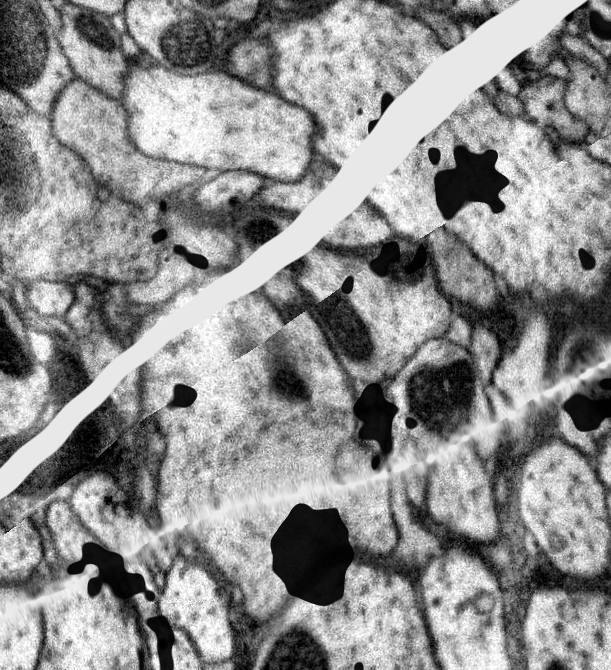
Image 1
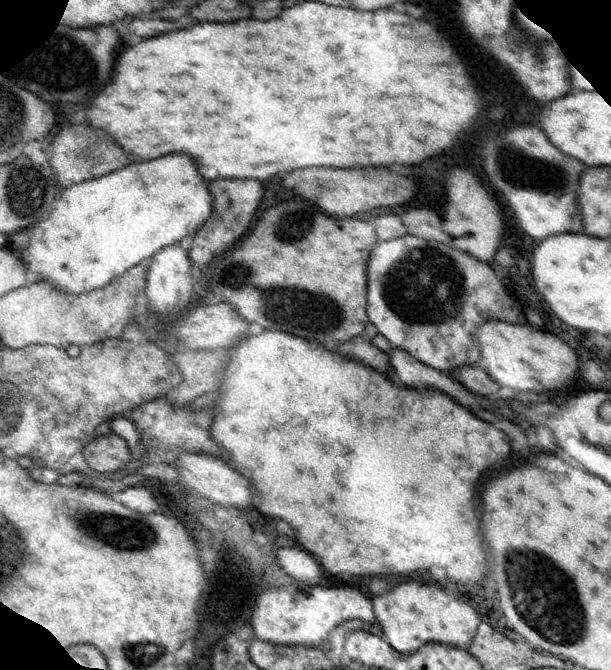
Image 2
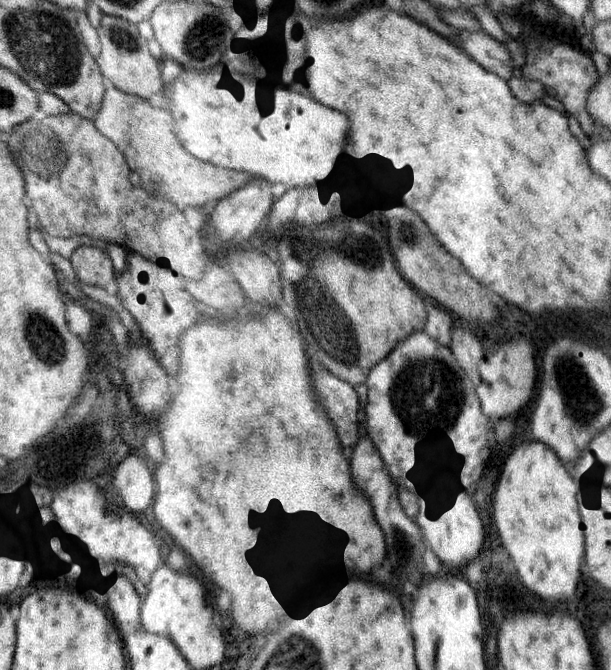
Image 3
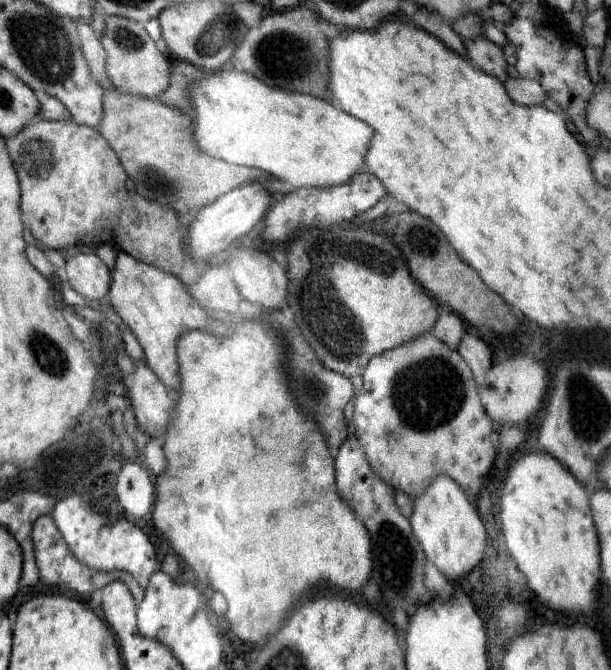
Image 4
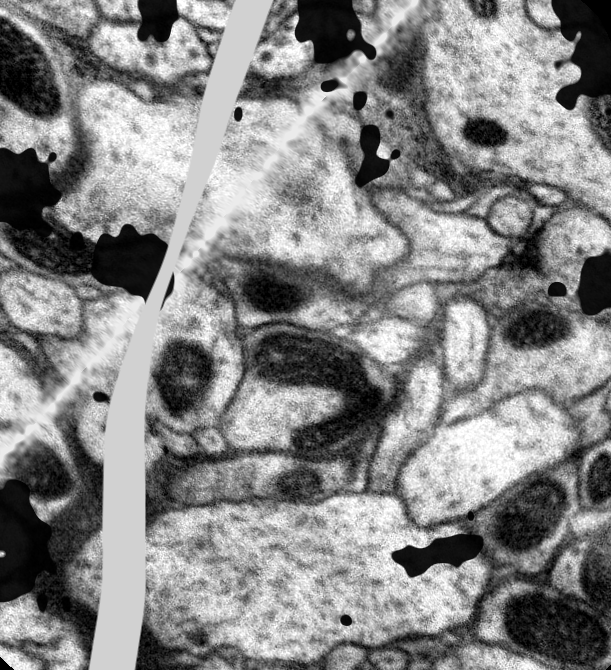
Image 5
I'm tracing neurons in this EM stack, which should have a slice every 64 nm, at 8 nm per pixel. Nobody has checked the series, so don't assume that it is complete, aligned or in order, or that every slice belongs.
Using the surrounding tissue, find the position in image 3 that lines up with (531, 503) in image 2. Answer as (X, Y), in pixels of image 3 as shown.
(353, 607)

